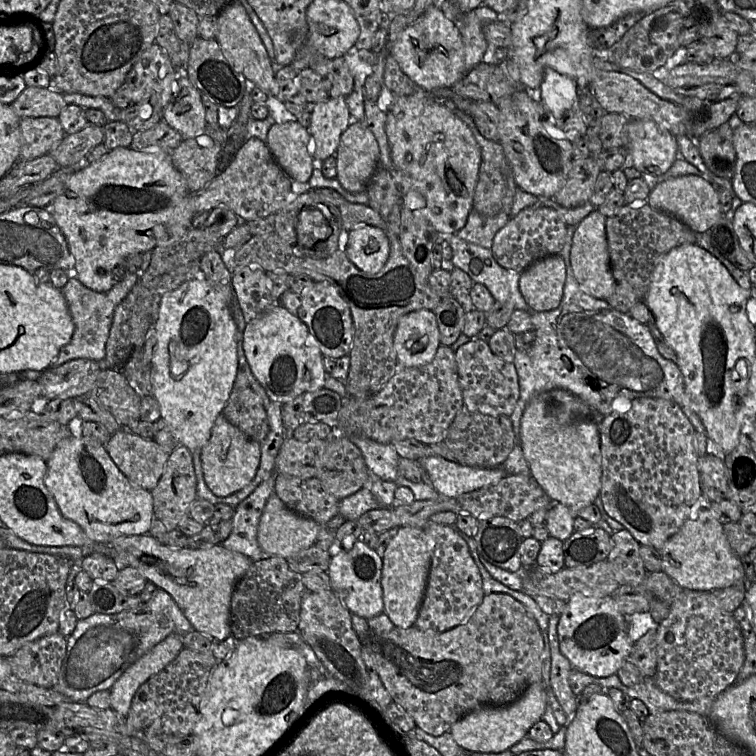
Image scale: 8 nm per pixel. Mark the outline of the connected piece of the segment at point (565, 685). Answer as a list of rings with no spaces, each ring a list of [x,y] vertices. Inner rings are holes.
[[[551,615],[549,618],[548,636],[551,651],[550,685],[567,715],[563,727],[568,727],[575,716],[578,707],[578,697],[572,692],[569,684],[569,676],[573,670],[570,661],[561,653],[558,636],[559,615]]]

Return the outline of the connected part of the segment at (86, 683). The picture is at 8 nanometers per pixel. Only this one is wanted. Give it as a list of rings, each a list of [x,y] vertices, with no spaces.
[[[160,588],[151,600],[133,610],[118,614],[94,613],[78,619],[74,631],[66,637],[66,653],[52,689],[71,702],[86,702],[93,693],[110,690],[129,666],[168,635],[183,636],[193,630],[173,598]]]

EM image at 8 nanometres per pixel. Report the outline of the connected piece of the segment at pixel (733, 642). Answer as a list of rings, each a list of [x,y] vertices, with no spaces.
[[[684,589],[671,604],[667,618],[657,626],[657,672],[654,681],[663,692],[677,701],[692,702],[700,698],[716,698],[736,683],[744,660],[741,628],[732,613],[719,607],[711,591]]]

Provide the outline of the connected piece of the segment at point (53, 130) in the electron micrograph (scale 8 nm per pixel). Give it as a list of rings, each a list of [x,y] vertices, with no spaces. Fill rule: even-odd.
[[[22,118],[20,121],[22,147],[18,162],[30,161],[48,154],[65,137],[58,118]]]

